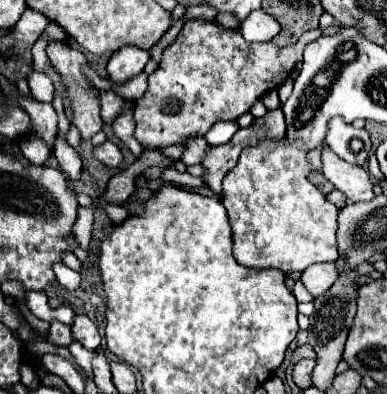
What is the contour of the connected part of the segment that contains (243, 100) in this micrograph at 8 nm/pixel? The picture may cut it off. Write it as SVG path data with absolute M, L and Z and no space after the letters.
M193 19L187 21L169 45L159 61L157 71L149 75L149 87L141 99L135 101L135 139L145 149L167 147L175 143L187 143L195 135L205 135L217 121L237 121L241 115L249 113L255 101L259 101L271 89L277 89L303 60L303 51L307 43L321 37L321 29L307 31L295 45L277 47L275 43L247 43L239 31L225 29L215 21Z

